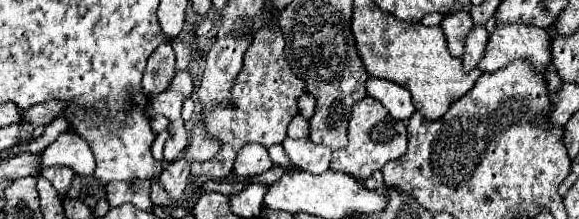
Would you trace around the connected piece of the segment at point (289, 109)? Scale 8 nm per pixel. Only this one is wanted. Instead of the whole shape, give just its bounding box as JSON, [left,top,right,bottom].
[191,29,305,179]

